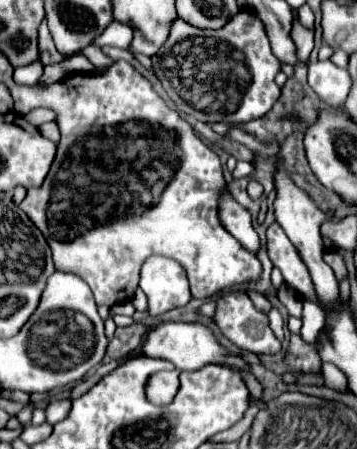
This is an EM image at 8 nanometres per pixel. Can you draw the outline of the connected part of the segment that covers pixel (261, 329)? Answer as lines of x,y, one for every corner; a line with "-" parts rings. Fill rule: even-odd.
228,293
216,301
216,311
214,311
214,323
220,329
220,333
232,341
238,349
246,349
252,353
266,353
274,355
280,351
280,341
274,337
274,333
268,327
268,317
260,311
254,309
250,297
246,293

